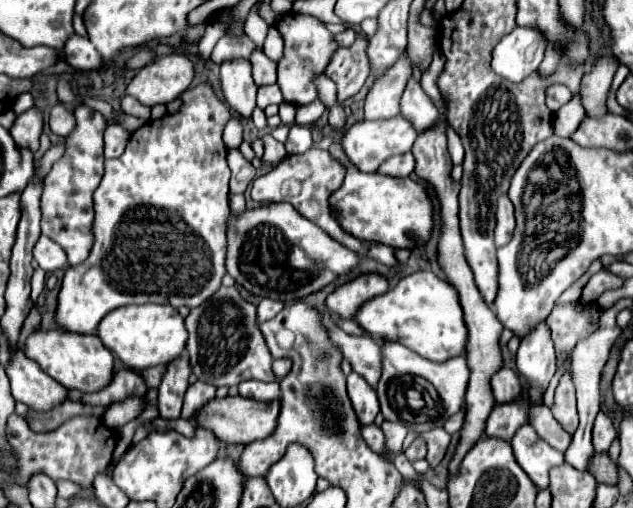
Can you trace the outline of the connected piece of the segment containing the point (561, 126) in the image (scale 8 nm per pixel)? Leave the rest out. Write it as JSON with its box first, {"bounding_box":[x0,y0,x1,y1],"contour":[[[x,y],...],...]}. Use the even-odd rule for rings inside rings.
{"bounding_box":[553,94,585,136],"contour":[[[575,94],[567,104],[563,104],[555,112],[555,116],[553,116],[553,120],[555,120],[555,134],[569,136],[571,130],[575,130],[581,124],[579,120],[583,120],[583,118],[585,118],[585,108],[581,104],[581,98]]]}

